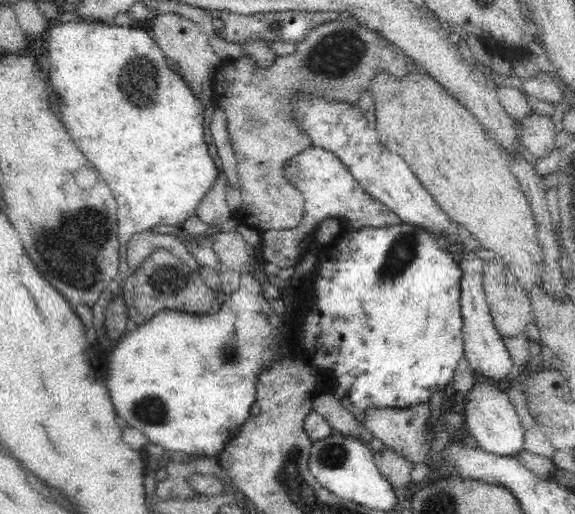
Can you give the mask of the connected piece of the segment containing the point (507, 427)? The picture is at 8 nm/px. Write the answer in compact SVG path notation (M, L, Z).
M480 371L473 372L474 384L465 391L463 418L466 422L469 440L486 452L513 457L512 454L522 450L524 429L516 414L516 407L509 401L505 390L500 389L499 382L486 377Z

